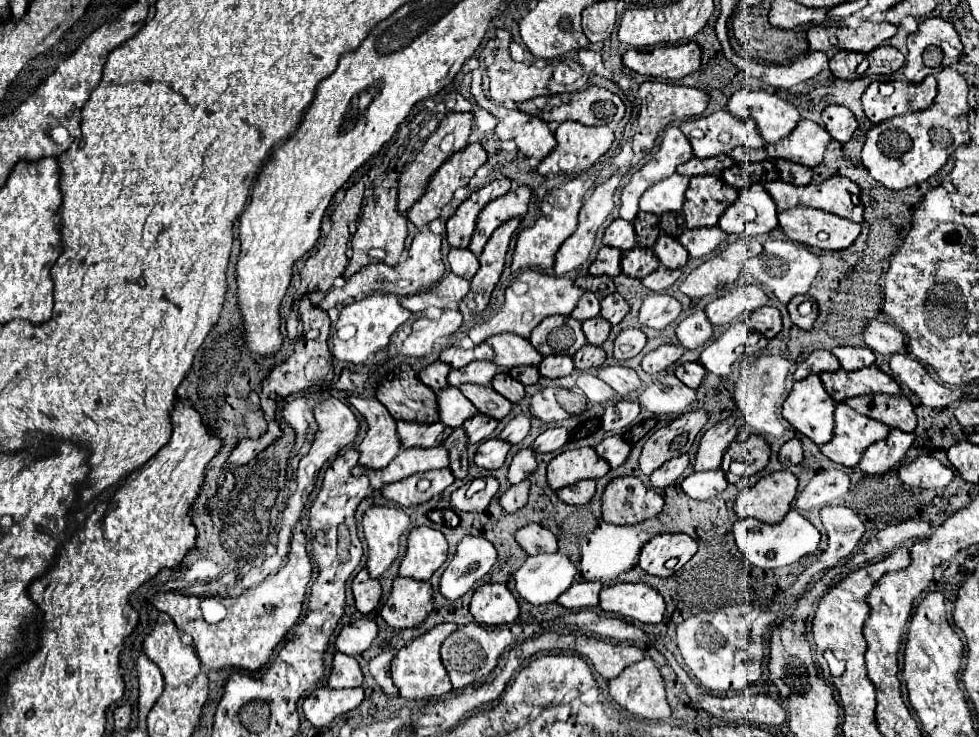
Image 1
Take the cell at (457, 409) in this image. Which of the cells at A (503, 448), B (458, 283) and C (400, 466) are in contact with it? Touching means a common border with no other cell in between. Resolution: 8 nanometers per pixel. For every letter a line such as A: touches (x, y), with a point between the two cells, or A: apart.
A: apart
B: apart
C: apart

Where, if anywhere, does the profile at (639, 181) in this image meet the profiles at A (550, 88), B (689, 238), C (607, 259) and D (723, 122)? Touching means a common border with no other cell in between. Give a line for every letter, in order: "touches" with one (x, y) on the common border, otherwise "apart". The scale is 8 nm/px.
A: apart
B: apart
C: apart
D: touches (686, 138)

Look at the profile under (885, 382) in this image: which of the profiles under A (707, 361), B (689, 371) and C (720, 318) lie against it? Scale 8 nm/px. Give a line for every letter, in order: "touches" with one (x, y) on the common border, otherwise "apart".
A: apart
B: apart
C: apart

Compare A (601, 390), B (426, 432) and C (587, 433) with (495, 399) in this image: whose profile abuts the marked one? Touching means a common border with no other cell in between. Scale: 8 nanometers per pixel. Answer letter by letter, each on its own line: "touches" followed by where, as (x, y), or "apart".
A: apart
B: apart
C: apart

